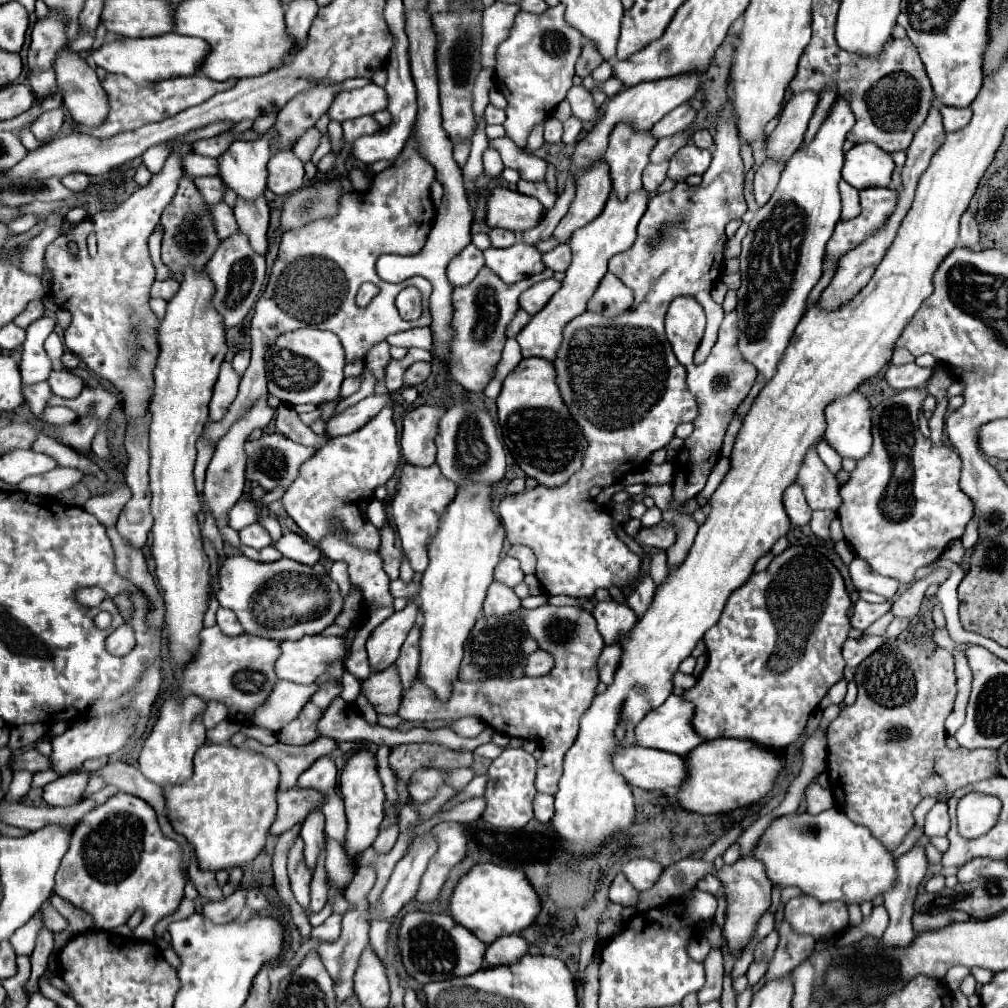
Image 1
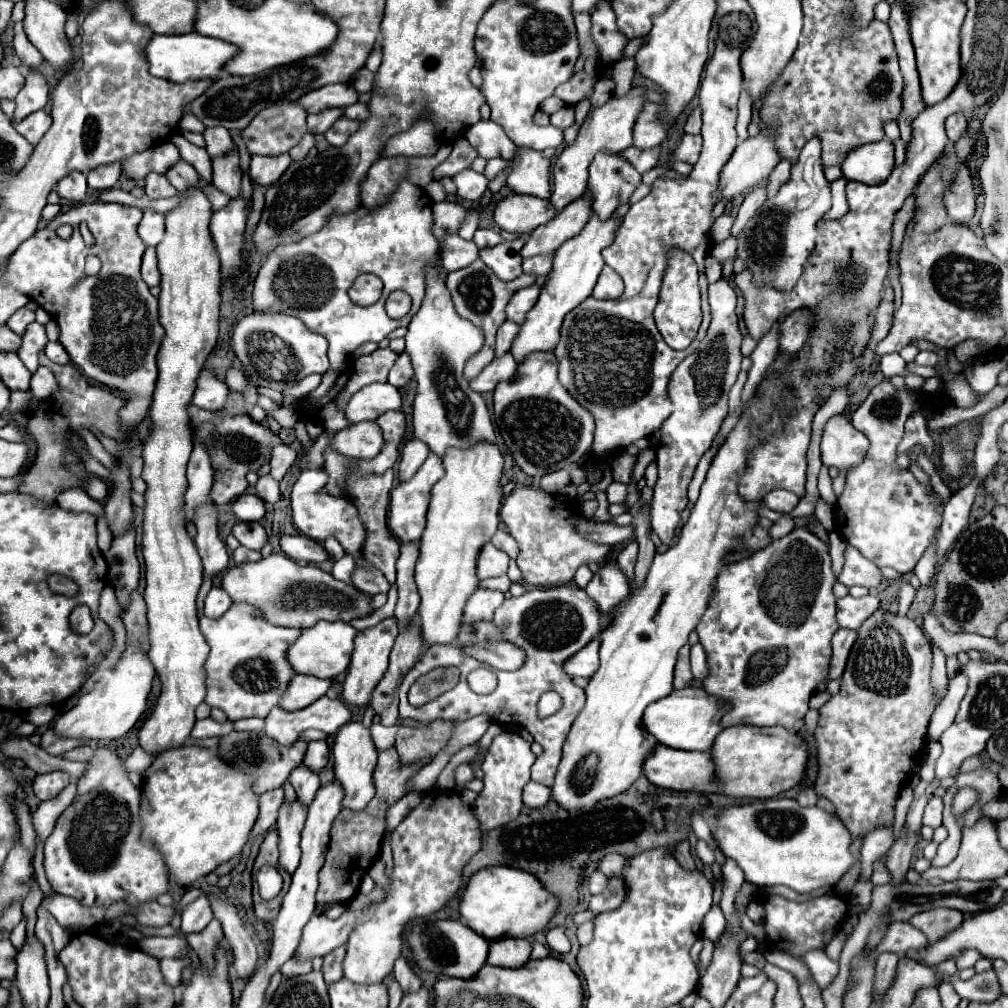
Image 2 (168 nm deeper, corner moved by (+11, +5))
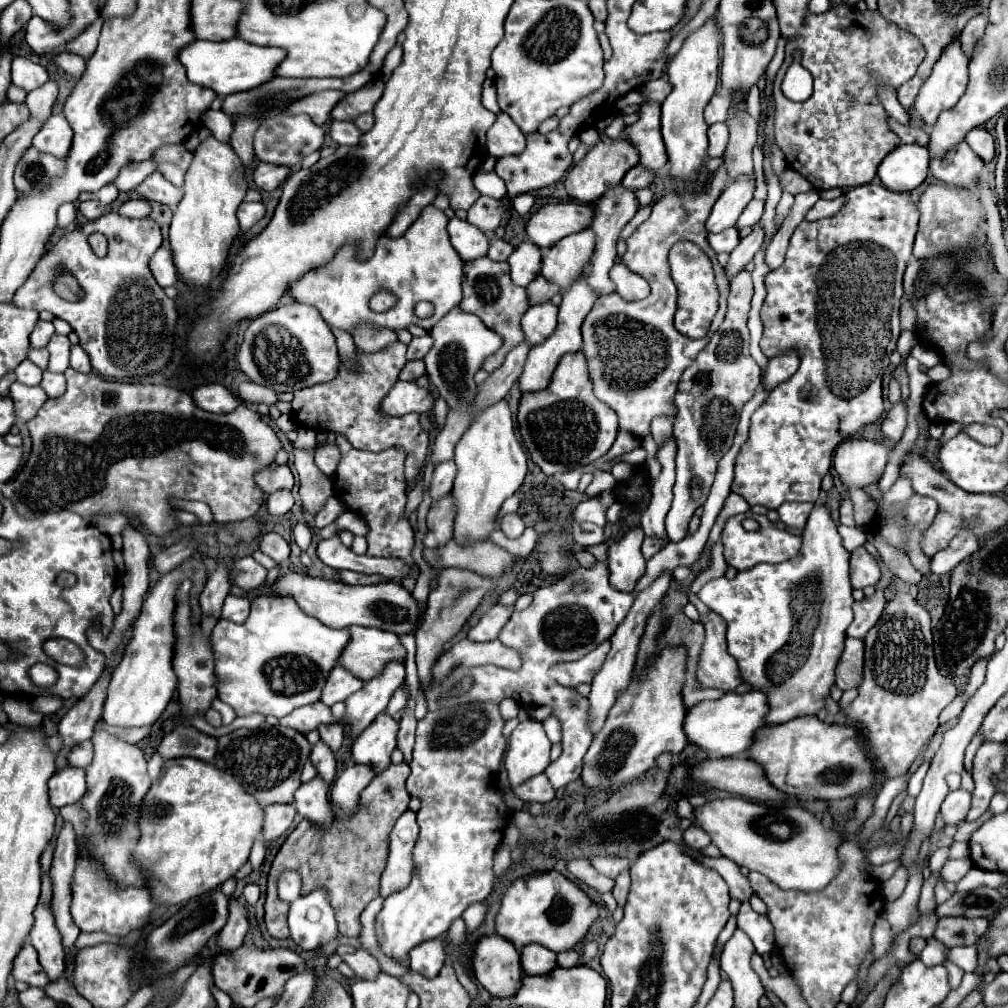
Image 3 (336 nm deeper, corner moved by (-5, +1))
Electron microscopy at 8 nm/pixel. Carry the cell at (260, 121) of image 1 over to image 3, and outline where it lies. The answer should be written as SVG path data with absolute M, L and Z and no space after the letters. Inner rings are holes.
M262 201L260 203L242 203L236 213L238 223L240 223L240 231L246 233L248 229L252 229L264 217L264 213L266 213L266 207Z

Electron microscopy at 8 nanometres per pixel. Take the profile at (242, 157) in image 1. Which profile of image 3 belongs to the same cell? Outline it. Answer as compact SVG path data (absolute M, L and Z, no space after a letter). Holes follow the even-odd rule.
M208 109L208 111L204 111L204 121L202 121L202 123L212 131L212 135L214 135L218 141L230 143L230 135L232 135L232 131L234 131L234 125L232 125L232 119L230 119L226 113Z

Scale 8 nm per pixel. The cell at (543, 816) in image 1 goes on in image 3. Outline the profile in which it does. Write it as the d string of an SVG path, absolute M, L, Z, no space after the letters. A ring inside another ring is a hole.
M544 773L532 777L532 781L524 783L520 789L514 791L524 803L550 803L556 797L556 789L550 785Z

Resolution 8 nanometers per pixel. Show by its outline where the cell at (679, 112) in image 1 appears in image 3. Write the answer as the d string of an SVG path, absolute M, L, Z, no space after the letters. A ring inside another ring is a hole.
M644 103L640 107L640 119L626 127L626 137L640 151L640 163L646 169L658 171L660 167L668 163L666 145L660 133L660 105L658 103Z

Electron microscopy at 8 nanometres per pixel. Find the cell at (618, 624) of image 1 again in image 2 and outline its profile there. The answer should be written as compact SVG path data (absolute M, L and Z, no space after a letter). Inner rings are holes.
M614 559L606 561L598 573L594 573L592 581L586 585L586 593L590 599L598 603L602 615L610 613L614 605L618 605L630 591L628 577L624 577L622 569L616 565Z

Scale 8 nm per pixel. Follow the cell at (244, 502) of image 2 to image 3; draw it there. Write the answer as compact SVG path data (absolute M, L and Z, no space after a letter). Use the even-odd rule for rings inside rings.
M284 491L272 493L266 499L266 509L268 509L270 515L284 515L292 509L292 505L294 505L294 499L292 499L290 491L288 493L284 493Z

